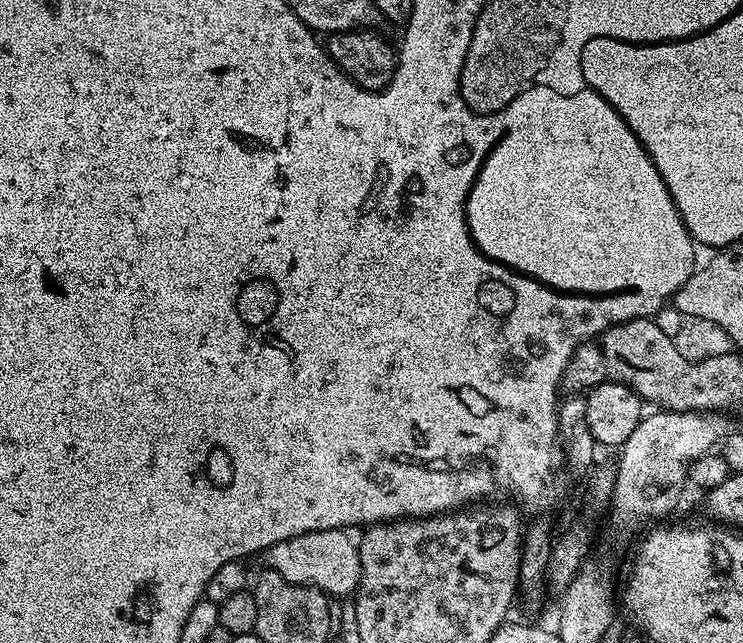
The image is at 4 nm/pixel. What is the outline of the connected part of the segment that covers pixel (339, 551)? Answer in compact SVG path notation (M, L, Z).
M331 528L330 530L318 530L317 532L307 532L294 538L286 538L274 546L270 546L263 553L267 567L273 572L282 574L286 582L295 584L308 584L312 588L319 588L321 592L329 597L348 596L355 593L360 582L360 549L355 539L351 540L349 533L342 528Z

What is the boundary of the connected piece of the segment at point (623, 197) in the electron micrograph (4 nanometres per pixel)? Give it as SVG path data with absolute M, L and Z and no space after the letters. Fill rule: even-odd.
M581 88L573 91L571 96L567 92L544 92L539 97L541 101L549 104L549 108L535 108L532 104L520 104L514 108L514 119L512 127L496 144L495 148L488 153L484 164L480 168L472 188L468 192L468 203L466 205L466 219L468 230L472 234L472 240L477 248L489 256L491 260L497 260L499 264L505 264L516 272L538 280L549 288L555 288L557 292L571 292L573 294L587 294L590 296L602 296L609 292L625 292L628 288L634 290L646 290L650 294L660 296L667 293L671 284L669 279L660 280L659 272L668 277L676 277L687 264L690 249L688 249L688 236L682 234L684 220L681 218L676 203L673 202L671 194L666 190L654 162L649 158L648 152L633 136L630 126L614 109L605 104L604 99L591 88ZM568 99L580 104L580 108L571 108ZM560 120L580 120L580 128L588 132L584 137L571 136L568 132L560 132ZM579 160L585 160L588 168L593 172L592 181L589 184L568 184L568 176L564 171L569 168L576 172L580 168Z

